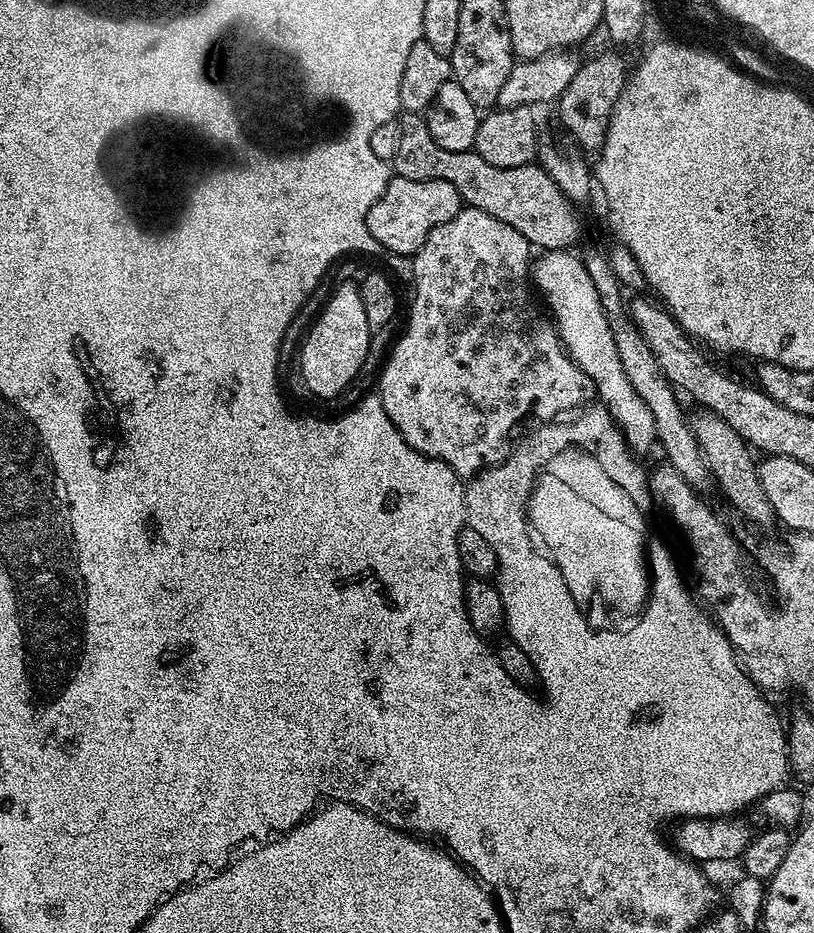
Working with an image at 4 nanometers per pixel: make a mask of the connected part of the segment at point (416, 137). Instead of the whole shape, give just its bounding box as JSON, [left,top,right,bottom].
[390,111,580,250]

